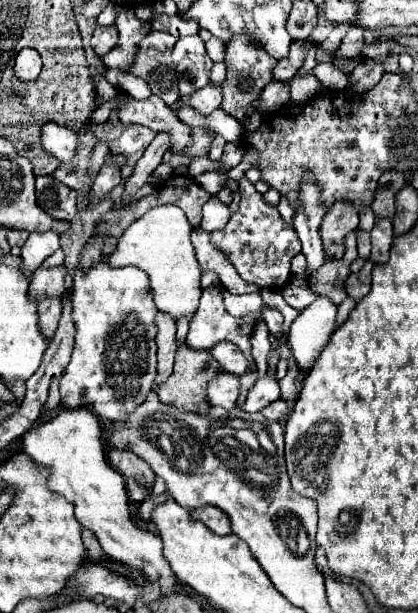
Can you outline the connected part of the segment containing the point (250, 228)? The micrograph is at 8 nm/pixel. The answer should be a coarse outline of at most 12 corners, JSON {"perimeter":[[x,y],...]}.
{"perimeter":[[254,184],[210,242],[258,288],[282,288],[294,228]]}

